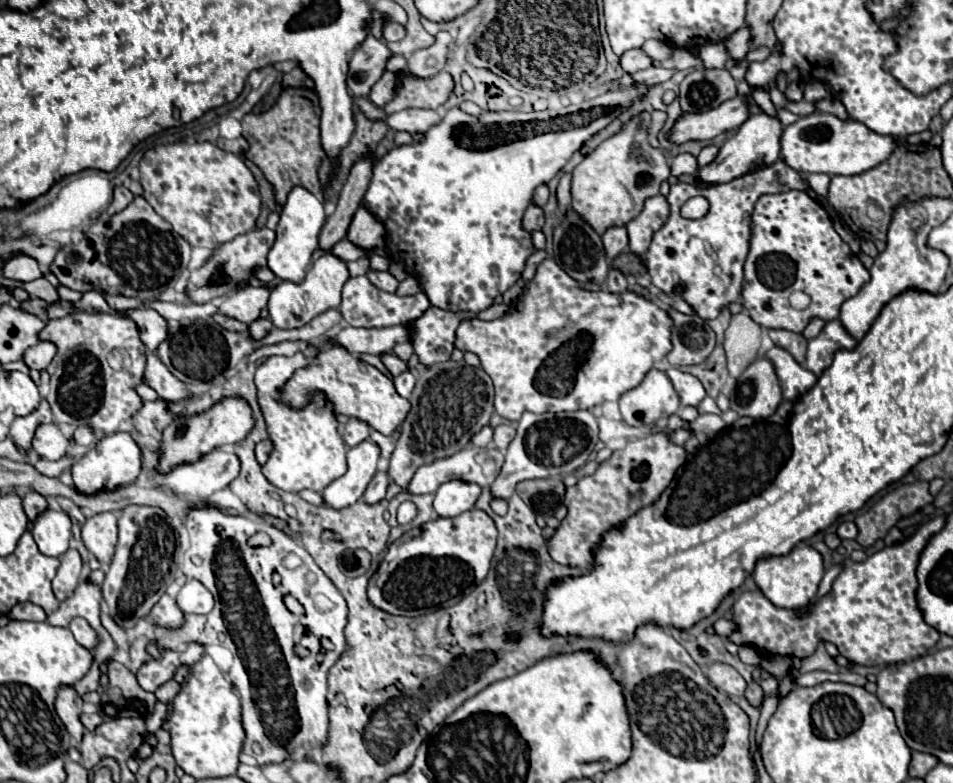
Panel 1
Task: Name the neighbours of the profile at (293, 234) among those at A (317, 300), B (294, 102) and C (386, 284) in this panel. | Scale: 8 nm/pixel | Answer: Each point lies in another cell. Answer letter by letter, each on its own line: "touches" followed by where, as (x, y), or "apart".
A: touches (302, 280)
B: touches (304, 189)
C: apart

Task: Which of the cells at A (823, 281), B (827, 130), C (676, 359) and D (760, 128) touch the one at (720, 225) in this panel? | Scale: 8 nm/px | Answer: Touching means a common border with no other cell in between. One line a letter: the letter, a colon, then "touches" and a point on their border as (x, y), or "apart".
A: touches (750, 231)
B: touches (791, 167)
C: touches (700, 317)
D: touches (746, 173)

